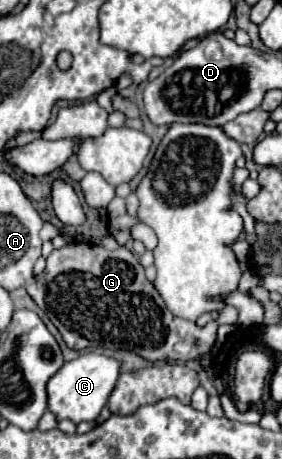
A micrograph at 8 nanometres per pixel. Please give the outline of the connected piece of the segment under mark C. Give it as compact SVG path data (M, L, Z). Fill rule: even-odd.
M83 354L71 362L65 362L55 376L49 378L49 412L57 420L71 420L73 424L91 422L107 404L107 396L113 390L119 376L119 362L101 354Z

